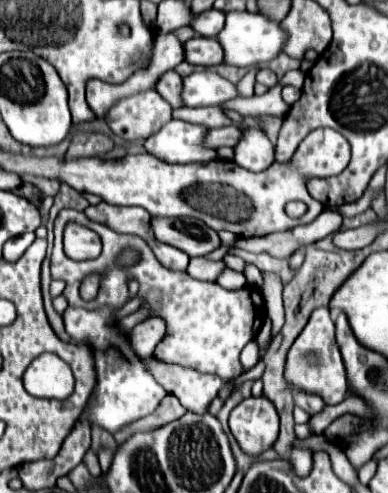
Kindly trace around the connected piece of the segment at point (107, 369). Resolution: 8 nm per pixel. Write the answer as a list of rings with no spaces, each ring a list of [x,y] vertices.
[[[68,307],[64,313],[66,331],[78,343],[88,341],[88,345],[94,351],[98,385],[96,385],[96,401],[88,409],[88,415],[90,415],[92,423],[98,423],[100,427],[104,427],[110,433],[118,431],[120,427],[124,427],[136,419],[150,415],[158,407],[158,403],[166,397],[166,391],[146,371],[140,357],[136,353],[132,353],[130,343],[126,339],[122,339],[122,345],[120,345],[120,331],[110,323],[112,311],[114,311],[112,307],[102,307],[96,311]]]

